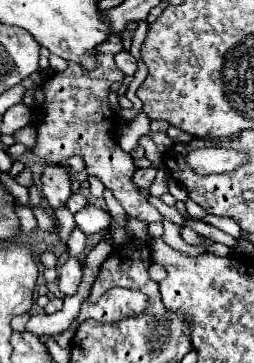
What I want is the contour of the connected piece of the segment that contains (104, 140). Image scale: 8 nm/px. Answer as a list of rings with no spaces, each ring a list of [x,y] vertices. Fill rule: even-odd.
[[[111,34],[107,42],[103,42],[97,50],[97,68],[93,72],[85,72],[79,64],[69,62],[67,70],[53,74],[45,80],[43,92],[45,102],[41,108],[41,118],[37,124],[39,136],[35,154],[51,164],[65,164],[71,156],[81,156],[85,162],[85,170],[89,176],[99,178],[105,188],[113,192],[113,196],[119,200],[119,204],[129,212],[129,216],[141,220],[141,222],[163,222],[163,216],[155,206],[149,204],[147,196],[139,192],[139,188],[133,184],[135,164],[131,154],[123,152],[119,142],[113,138],[115,128],[115,112],[109,108],[109,92],[117,88],[123,82],[123,72],[115,66],[115,54],[123,50],[123,42],[117,34]]]

